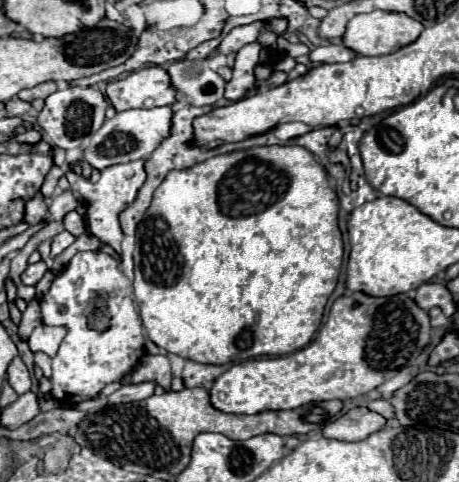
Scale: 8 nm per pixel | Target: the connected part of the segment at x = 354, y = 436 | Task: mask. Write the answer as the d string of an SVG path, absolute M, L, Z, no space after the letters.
M354 408L340 416L338 420L324 426L322 434L326 438L334 440L346 440L346 442L360 442L366 440L370 434L382 430L386 426L386 418L378 412L372 412L368 408Z

